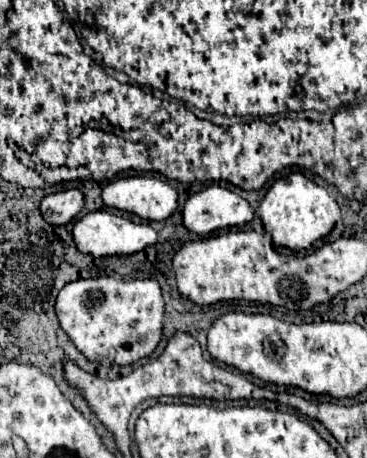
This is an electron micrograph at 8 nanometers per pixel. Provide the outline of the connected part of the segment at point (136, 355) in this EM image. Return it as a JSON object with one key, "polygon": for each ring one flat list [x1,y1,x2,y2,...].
{"polygon":[[89,278,63,286,57,294,55,312,63,332,75,348,91,362,103,366,129,366,147,358,163,338,165,304,161,286,155,278,121,280,121,278]]}

